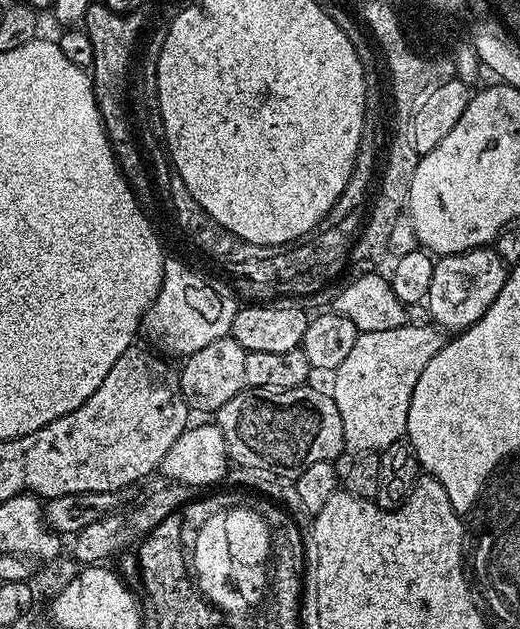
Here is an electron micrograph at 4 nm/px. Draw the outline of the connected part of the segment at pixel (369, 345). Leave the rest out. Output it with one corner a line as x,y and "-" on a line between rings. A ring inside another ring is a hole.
407,322
401,327
379,332
361,332
343,363
332,372
330,395
340,412
346,450
351,453
379,453
405,437
408,407
420,373
428,366
432,356
445,345
443,331
428,324

